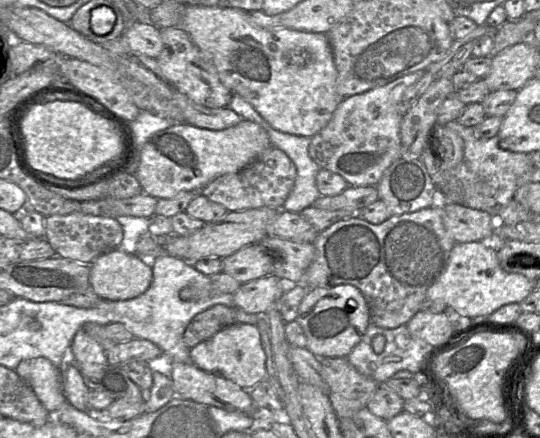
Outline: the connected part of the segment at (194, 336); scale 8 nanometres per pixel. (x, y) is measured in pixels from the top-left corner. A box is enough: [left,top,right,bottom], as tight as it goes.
[183,305,235,349]

